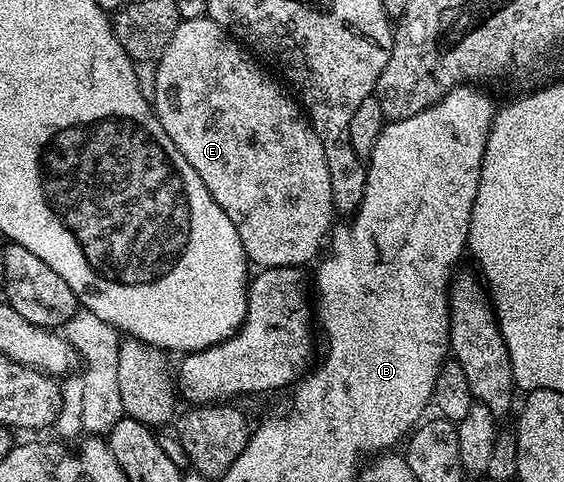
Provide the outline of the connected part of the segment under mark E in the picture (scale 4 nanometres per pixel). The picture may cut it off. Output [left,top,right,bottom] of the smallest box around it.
[152,16,336,269]

